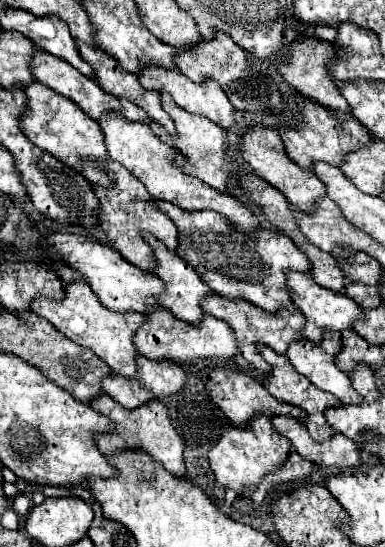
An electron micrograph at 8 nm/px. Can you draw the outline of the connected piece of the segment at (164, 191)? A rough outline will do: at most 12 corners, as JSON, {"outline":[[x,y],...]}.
{"outline":[[98,120],[108,156],[154,200],[224,214],[250,232],[256,216],[180,168],[146,124]]}

